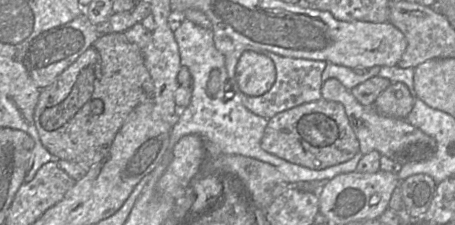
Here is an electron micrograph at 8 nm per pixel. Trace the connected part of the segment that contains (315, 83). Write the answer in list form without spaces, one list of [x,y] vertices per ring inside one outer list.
[[[235,50],[231,53],[224,55],[225,68],[228,75],[228,82],[233,92],[241,100],[241,103],[252,113],[266,119],[270,119],[278,113],[292,109],[299,105],[315,102],[321,98],[321,75],[326,67],[327,62],[319,60],[297,59],[291,57],[280,56],[269,51],[260,51],[269,57],[276,69],[276,80],[272,88],[262,96],[252,97],[242,93],[235,80],[236,65],[243,50]]]

